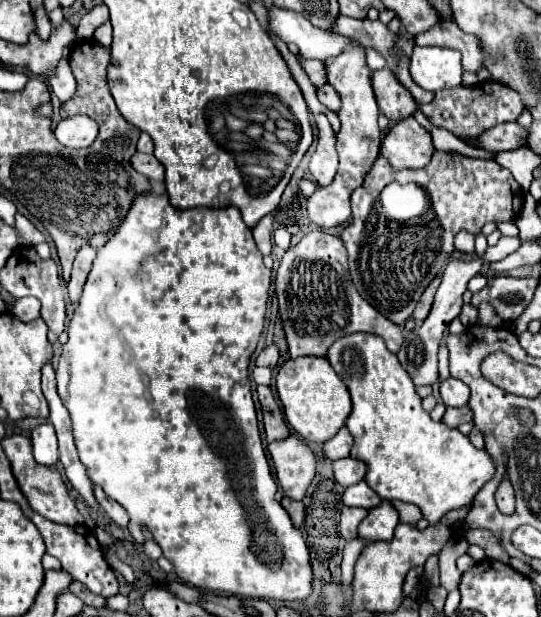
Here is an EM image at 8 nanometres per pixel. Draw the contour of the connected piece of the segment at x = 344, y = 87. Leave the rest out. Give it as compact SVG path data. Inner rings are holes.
M352 41L338 57L334 57L328 65L328 83L340 93L342 109L338 117L342 121L342 129L336 135L336 151L340 157L340 167L334 181L326 187L318 187L308 203L308 219L320 227L336 227L350 219L350 193L362 185L366 173L370 171L374 159L380 153L382 133L378 127L378 105L372 89L372 69L366 63L366 49Z

